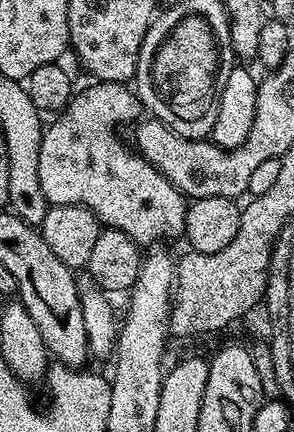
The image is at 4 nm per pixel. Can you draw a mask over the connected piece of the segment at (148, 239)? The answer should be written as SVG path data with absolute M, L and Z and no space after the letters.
M115 81L92 83L89 89L84 89L81 93L79 90L63 113L53 120L56 122L44 129L44 137L38 142L34 157L108 157L108 209L95 209L94 215L101 226L126 231L126 235L130 235L130 239L134 239L137 245L156 247L164 243L160 241L168 241L176 236L179 238L183 234L188 201L183 193L172 186L170 179L162 176L135 148L129 147L126 141L124 146L119 133L120 125L131 126L141 113L140 99L127 84Z

